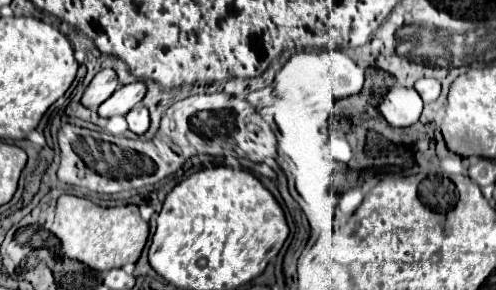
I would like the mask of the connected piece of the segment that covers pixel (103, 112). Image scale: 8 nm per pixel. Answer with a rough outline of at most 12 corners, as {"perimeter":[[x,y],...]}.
{"perimeter":[[143,81],[123,85],[101,107],[101,117],[127,115],[147,95]]}

